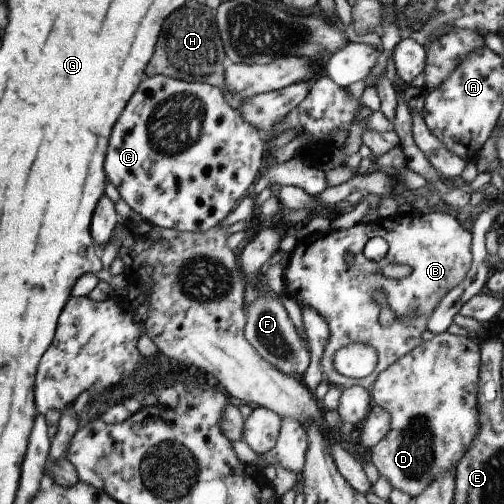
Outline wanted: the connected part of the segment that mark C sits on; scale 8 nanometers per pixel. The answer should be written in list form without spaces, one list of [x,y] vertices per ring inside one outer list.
[[[155,75],[148,80],[144,80],[138,90],[134,92],[134,96],[130,98],[130,102],[126,104],[124,112],[120,114],[120,118],[114,124],[112,136],[110,136],[110,144],[108,144],[108,152],[106,152],[106,162],[104,162],[105,176],[110,179],[110,182],[116,187],[120,193],[120,197],[132,209],[138,213],[142,220],[154,224],[162,229],[169,229],[179,232],[204,233],[212,228],[218,227],[229,216],[242,199],[251,192],[251,189],[256,184],[261,172],[264,170],[264,156],[268,150],[267,144],[262,140],[259,132],[242,116],[241,112],[234,110],[220,88],[214,87],[207,83],[197,81],[182,81],[165,75]]]

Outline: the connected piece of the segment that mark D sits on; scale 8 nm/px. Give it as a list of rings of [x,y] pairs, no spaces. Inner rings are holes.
[[[444,332],[399,357],[377,377],[370,391],[371,401],[388,412],[390,429],[384,439],[368,452],[369,462],[392,488],[407,494],[412,501],[418,499],[437,477],[454,471],[481,434],[477,402],[481,363],[481,346],[476,340]]]

